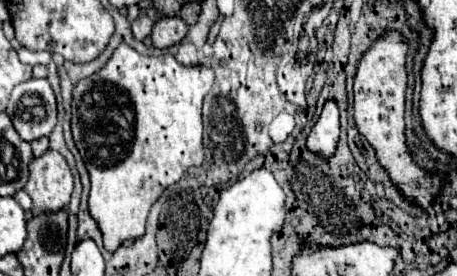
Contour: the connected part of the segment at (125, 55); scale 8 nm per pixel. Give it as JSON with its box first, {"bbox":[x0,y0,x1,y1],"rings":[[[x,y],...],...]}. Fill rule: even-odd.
{"bbox":[73,43,215,251],"rings":[[[121,43],[105,67],[73,89],[73,139],[87,165],[91,177],[89,211],[103,233],[107,251],[115,251],[123,241],[145,235],[145,219],[151,205],[173,183],[177,183],[189,167],[203,163],[203,123],[201,103],[211,91],[215,73],[209,67],[185,67],[173,55],[141,55],[133,47]]]}

